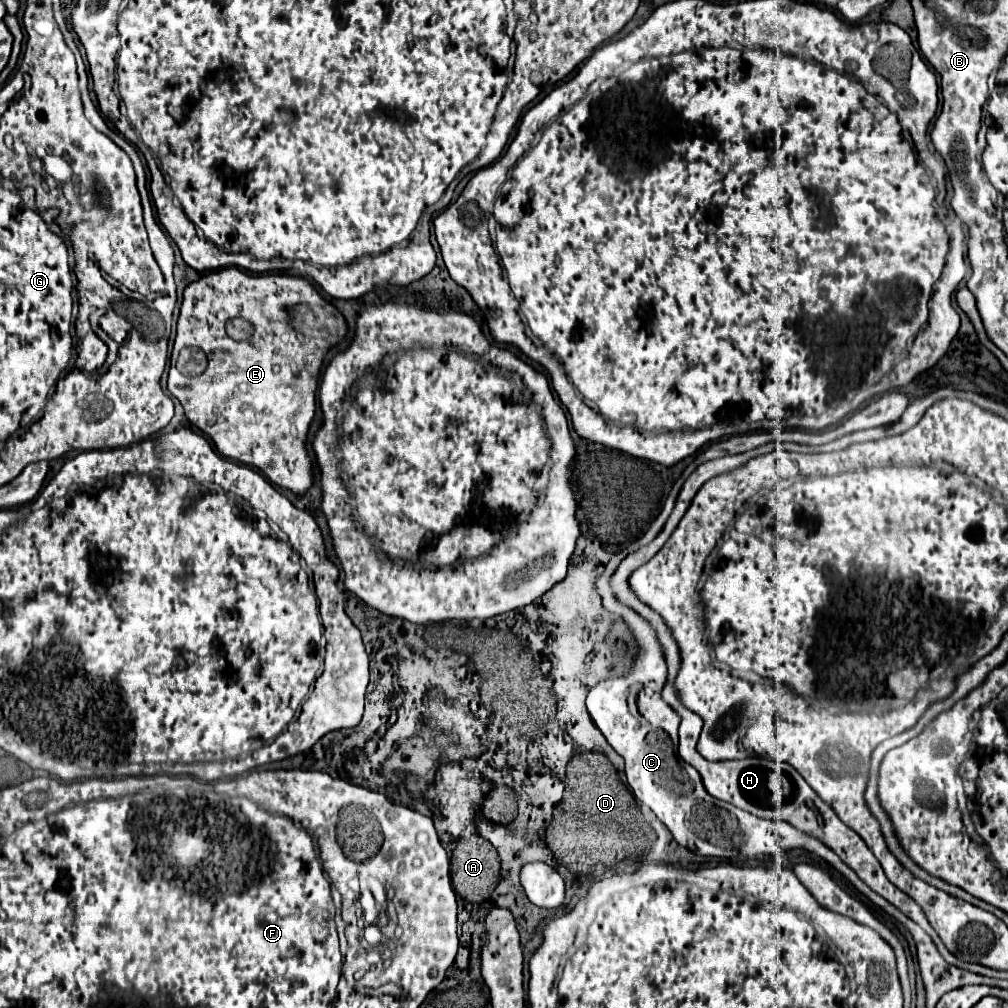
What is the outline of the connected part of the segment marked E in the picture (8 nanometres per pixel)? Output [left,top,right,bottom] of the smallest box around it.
[167,267,332,493]

